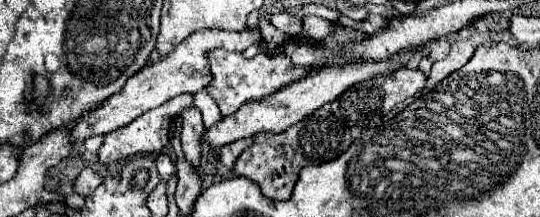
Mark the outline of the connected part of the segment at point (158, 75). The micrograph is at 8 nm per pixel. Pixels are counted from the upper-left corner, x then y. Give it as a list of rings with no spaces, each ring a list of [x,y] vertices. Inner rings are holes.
[[[203,29],[203,31],[195,31],[193,35],[189,35],[189,39],[185,39],[183,43],[177,45],[177,49],[173,53],[169,53],[165,59],[159,59],[147,67],[143,67],[141,71],[137,71],[137,75],[133,75],[129,79],[129,83],[125,83],[125,87],[117,93],[111,95],[103,105],[97,107],[97,111],[85,113],[69,131],[71,139],[77,141],[85,141],[89,137],[95,135],[105,135],[111,133],[119,127],[129,125],[131,121],[135,121],[139,115],[143,115],[149,109],[159,107],[161,103],[169,101],[175,95],[181,93],[191,93],[195,95],[197,91],[205,89],[205,85],[211,81],[211,71],[209,71],[209,59],[207,53],[215,47],[223,47],[229,51],[245,51],[251,43],[261,41],[259,31],[241,31],[241,33],[231,33],[231,31],[219,31],[219,29]]]

